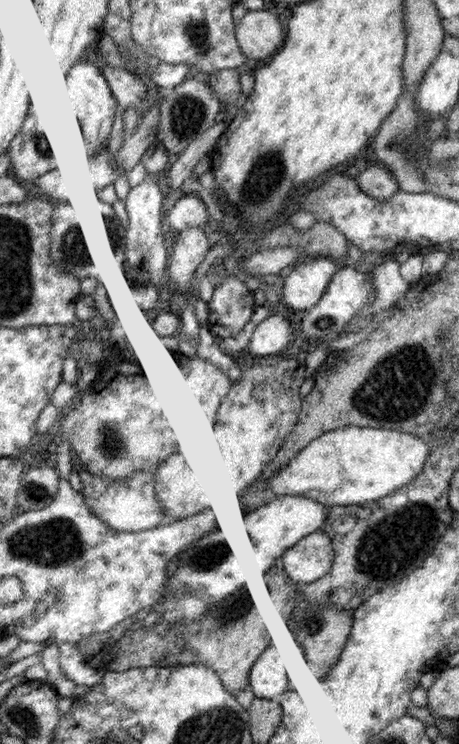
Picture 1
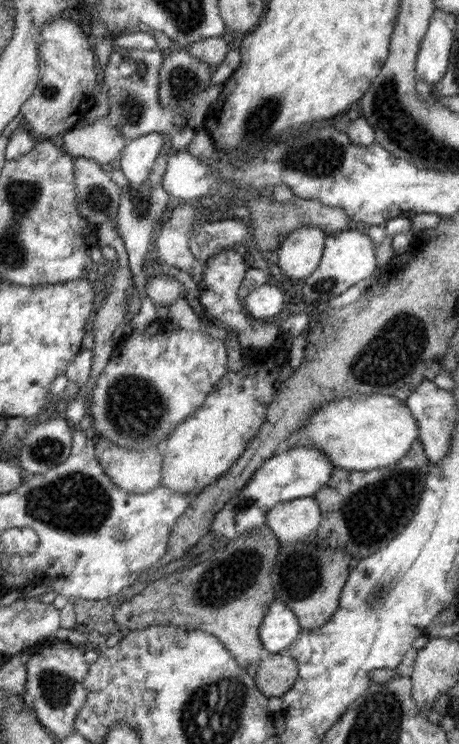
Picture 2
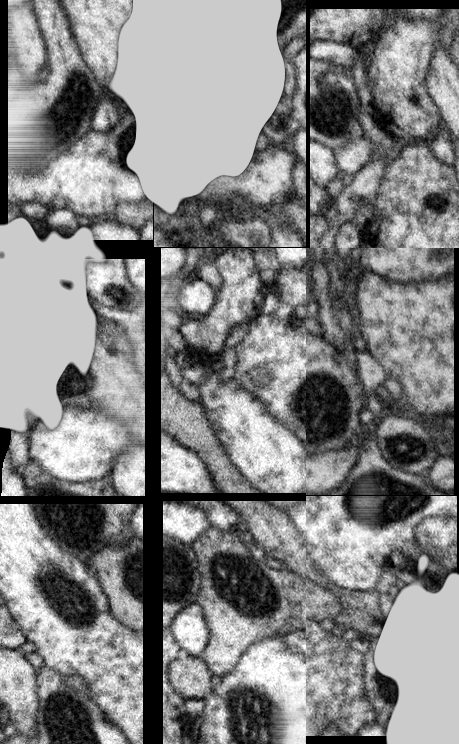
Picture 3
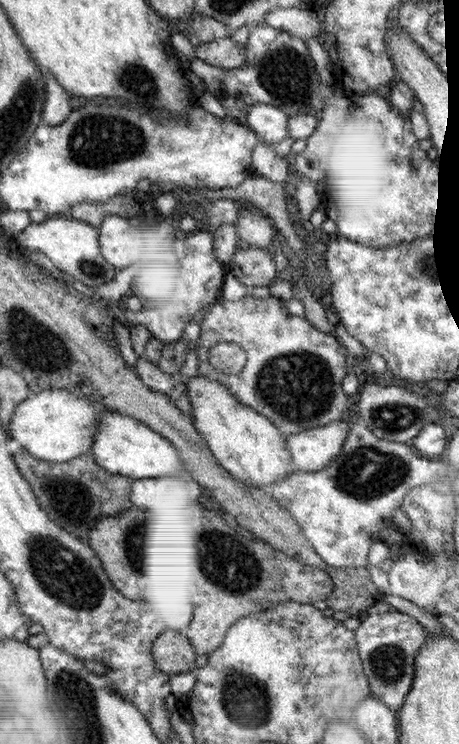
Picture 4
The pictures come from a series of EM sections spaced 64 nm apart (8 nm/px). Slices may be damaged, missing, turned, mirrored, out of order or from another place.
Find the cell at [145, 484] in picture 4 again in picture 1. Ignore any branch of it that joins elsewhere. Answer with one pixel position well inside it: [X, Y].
[311, 557]

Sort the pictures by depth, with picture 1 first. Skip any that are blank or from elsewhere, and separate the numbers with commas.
1, 2, 3, 4

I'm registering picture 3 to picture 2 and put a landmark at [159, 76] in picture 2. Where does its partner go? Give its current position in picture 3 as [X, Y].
[300, 74]

